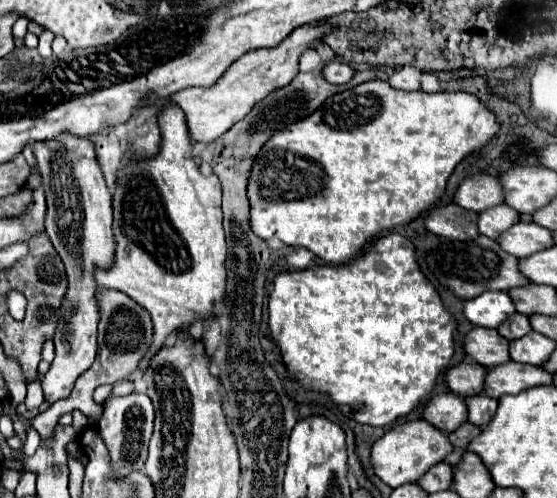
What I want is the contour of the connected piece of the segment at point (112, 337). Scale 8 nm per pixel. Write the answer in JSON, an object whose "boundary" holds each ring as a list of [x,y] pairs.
{"boundary":[[[99,290],[97,292],[97,304],[99,304],[99,334],[97,334],[97,344],[99,352],[93,362],[93,366],[79,376],[75,382],[75,388],[69,398],[59,400],[51,404],[45,412],[41,412],[37,418],[31,420],[31,424],[37,428],[43,440],[51,440],[55,436],[55,426],[59,424],[59,418],[67,412],[73,412],[79,408],[87,418],[101,418],[103,406],[93,400],[93,390],[101,384],[117,384],[127,380],[141,364],[141,360],[147,356],[151,344],[153,344],[153,320],[151,314],[141,308],[135,300],[131,300],[125,292],[119,290]]]}

